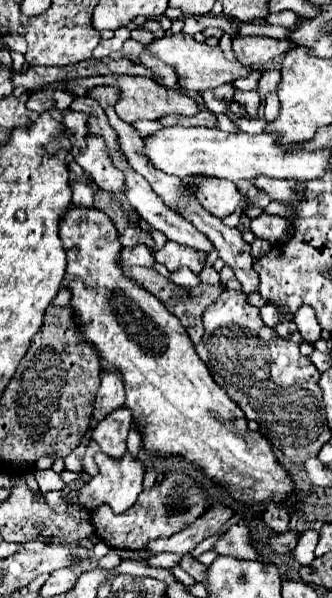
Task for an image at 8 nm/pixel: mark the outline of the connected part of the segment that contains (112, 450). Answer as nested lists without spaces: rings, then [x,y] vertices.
[[[124,406],[108,414],[92,432],[92,440],[100,446],[100,450],[112,458],[122,458],[126,452],[126,436],[130,430],[132,412]]]

